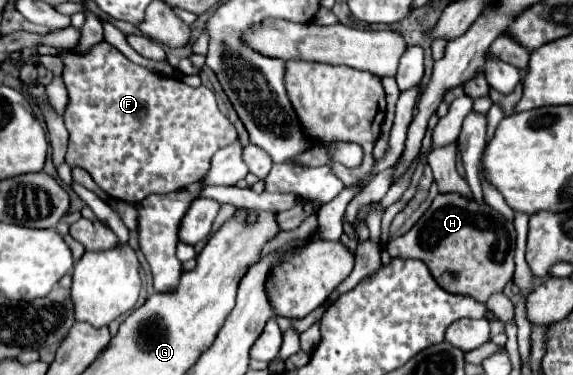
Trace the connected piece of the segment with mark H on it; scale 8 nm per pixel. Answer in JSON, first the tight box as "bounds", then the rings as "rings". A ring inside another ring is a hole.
{"bounds":[387,192,515,302],"rings":[[[457,192],[437,194],[433,206],[403,236],[387,244],[387,252],[395,258],[415,258],[427,264],[435,282],[451,292],[471,296],[479,302],[501,292],[513,280],[515,270],[515,228],[489,204],[467,200]]]}

